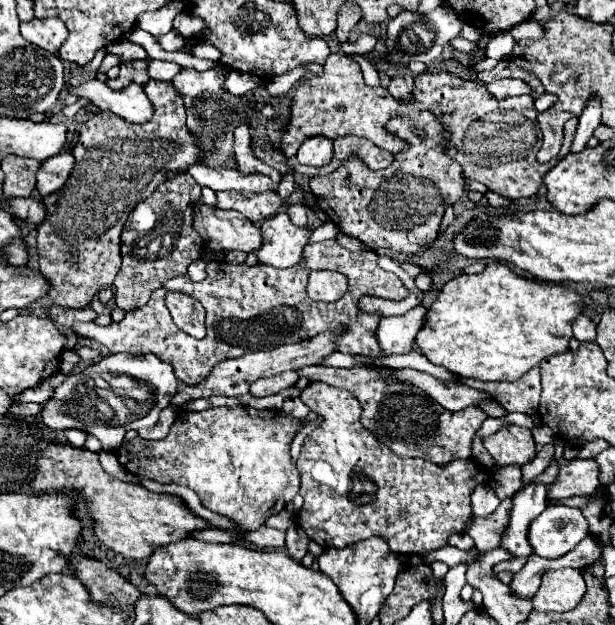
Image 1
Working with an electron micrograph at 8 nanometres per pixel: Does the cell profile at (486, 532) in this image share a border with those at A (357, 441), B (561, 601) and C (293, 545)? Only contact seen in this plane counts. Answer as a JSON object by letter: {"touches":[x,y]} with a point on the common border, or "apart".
{"A":{"touches":[466,522]},"B":"apart","C":"apart"}

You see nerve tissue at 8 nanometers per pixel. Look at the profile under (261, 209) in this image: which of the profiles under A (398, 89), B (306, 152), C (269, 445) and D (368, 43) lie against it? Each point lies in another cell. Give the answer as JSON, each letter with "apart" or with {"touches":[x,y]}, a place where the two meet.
{"A":"apart","B":"apart","C":"apart","D":"apart"}

